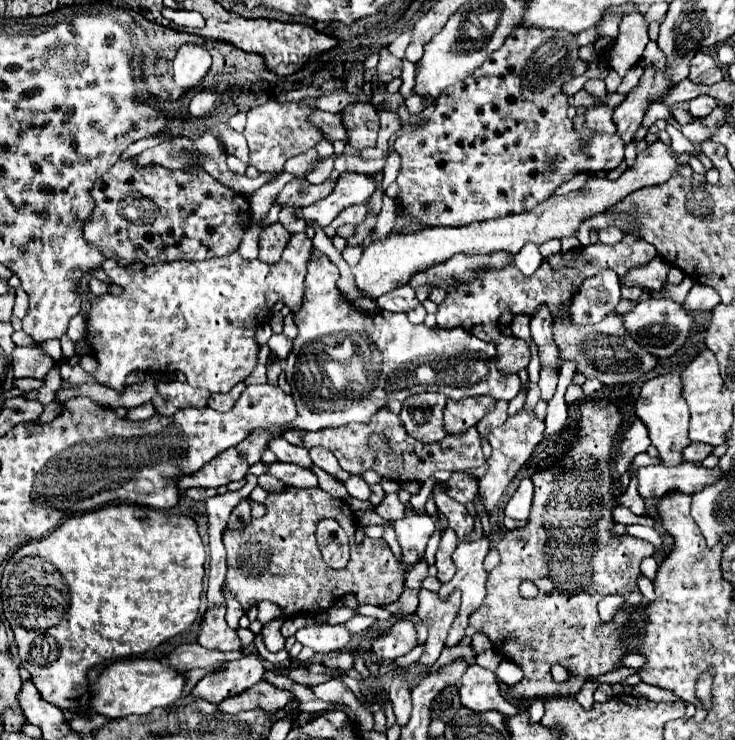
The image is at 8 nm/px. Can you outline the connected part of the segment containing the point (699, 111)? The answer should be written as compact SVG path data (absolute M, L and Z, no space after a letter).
M698 95L696 99L690 99L688 101L688 111L692 117L704 117L708 115L714 107L718 105L718 101L710 95Z

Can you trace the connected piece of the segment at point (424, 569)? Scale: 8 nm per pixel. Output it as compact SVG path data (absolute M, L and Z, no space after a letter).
M420 559L418 563L412 565L412 569L406 575L406 587L410 589L420 589L422 581L428 577L428 563L424 559Z

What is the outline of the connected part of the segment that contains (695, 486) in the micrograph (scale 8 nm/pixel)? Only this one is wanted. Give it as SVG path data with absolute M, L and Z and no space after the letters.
M662 463L640 467L638 475L638 493L642 497L664 497L668 491L682 491L692 495L708 483L718 479L716 469L706 469L696 463L680 463L676 467L666 467Z

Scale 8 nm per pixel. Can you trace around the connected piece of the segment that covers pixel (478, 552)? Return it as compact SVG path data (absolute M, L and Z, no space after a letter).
M484 535L484 537L480 537L478 541L460 541L458 543L458 547L456 547L456 551L454 551L454 555L452 555L452 559L454 559L454 565L456 565L456 575L452 577L452 581L448 581L446 585L442 585L440 587L440 595L448 595L450 591L454 591L456 587L462 591L462 603L460 603L460 611L458 611L458 615L456 615L456 619L454 619L454 623L452 623L452 629L450 629L450 633L448 633L448 639L446 639L446 645L448 647L452 647L452 645L456 645L462 637L464 637L464 629L468 627L468 615L472 613L472 611L476 611L480 605L482 605L482 601L484 601L484 595L486 595L486 577L488 577L488 573L486 573L486 569L484 569L484 557L488 555L488 551L490 551L490 539Z

